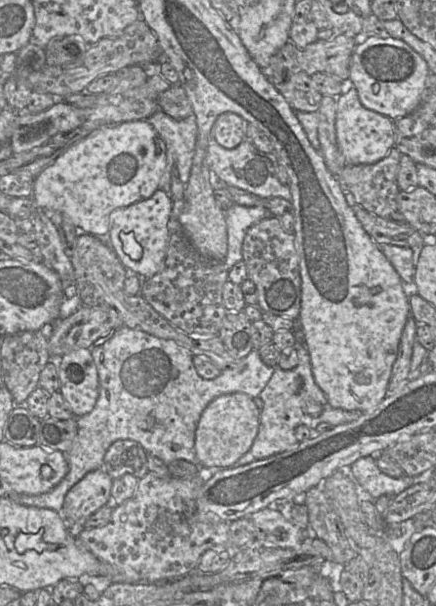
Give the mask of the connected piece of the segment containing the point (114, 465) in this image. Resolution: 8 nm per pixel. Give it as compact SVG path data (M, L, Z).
M117 440L106 451L103 468L113 480L127 473L141 479L149 472L148 454L134 440Z

